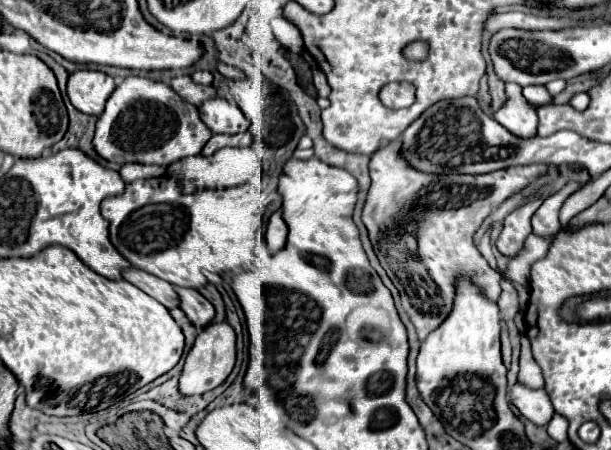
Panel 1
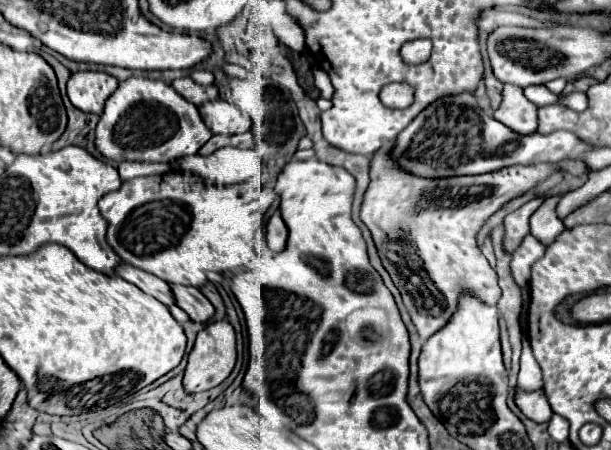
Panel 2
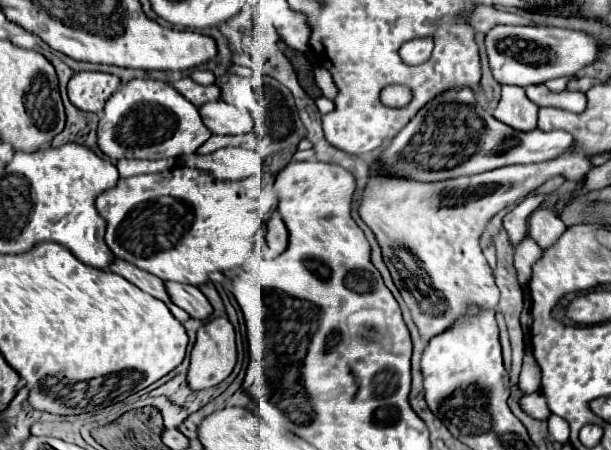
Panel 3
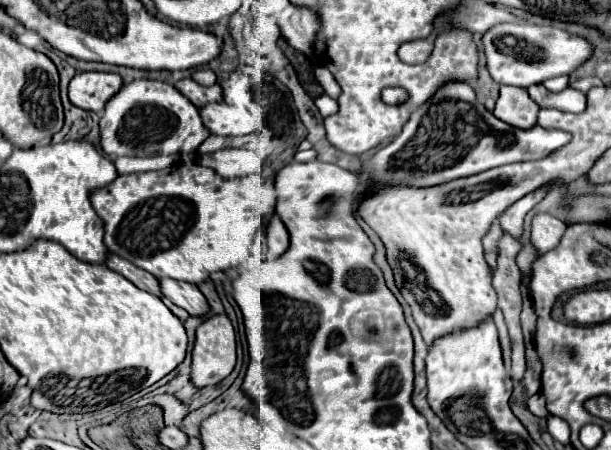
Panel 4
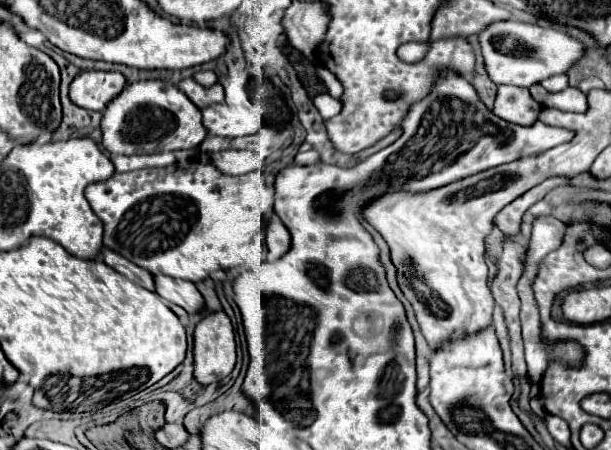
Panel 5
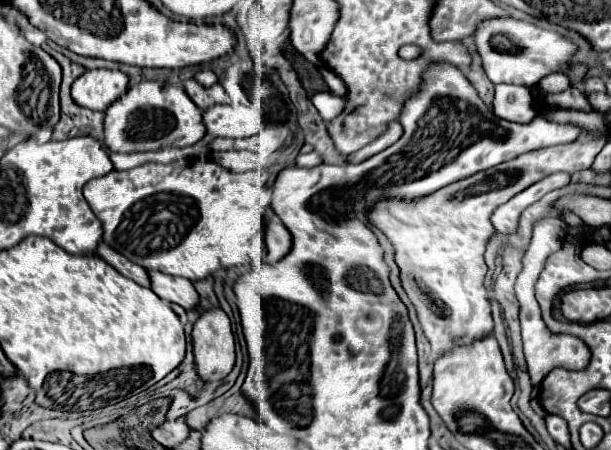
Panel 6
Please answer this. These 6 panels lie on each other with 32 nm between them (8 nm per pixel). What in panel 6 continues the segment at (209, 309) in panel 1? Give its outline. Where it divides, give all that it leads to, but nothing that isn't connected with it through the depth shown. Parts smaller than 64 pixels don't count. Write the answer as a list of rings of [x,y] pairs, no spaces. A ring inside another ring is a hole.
[[[148,270],[150,288],[162,298],[180,304],[182,308],[190,310],[198,304],[198,292],[194,290],[188,278],[172,278],[170,274],[160,274],[158,270]]]

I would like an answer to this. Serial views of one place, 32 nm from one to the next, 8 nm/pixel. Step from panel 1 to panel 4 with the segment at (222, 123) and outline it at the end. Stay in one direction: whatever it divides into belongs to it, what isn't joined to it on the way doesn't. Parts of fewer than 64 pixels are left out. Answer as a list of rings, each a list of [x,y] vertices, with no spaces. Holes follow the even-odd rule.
[[[214,102],[200,110],[204,126],[216,136],[244,136],[258,130],[260,120],[246,108],[228,106],[226,102]]]

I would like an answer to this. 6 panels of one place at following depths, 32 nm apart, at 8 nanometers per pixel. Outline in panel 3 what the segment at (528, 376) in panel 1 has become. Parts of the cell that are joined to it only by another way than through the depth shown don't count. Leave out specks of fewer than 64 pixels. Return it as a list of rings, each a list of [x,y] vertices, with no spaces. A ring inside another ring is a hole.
[[[525,342],[524,350],[524,368],[522,368],[522,374],[520,374],[519,387],[525,394],[531,394],[539,390],[541,386],[541,371],[536,366],[536,360],[529,342]]]

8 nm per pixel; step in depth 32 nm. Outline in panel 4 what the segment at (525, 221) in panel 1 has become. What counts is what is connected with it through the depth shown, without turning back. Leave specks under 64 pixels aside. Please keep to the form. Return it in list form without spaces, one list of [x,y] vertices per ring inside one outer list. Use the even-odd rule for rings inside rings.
[[[540,186],[536,188],[536,192],[528,192],[524,198],[516,200],[512,206],[508,206],[500,216],[500,228],[504,232],[508,232],[512,238],[518,238],[522,234],[522,222],[524,222],[524,216],[528,210],[532,210],[540,200],[542,200],[542,194],[546,194],[546,186]]]

